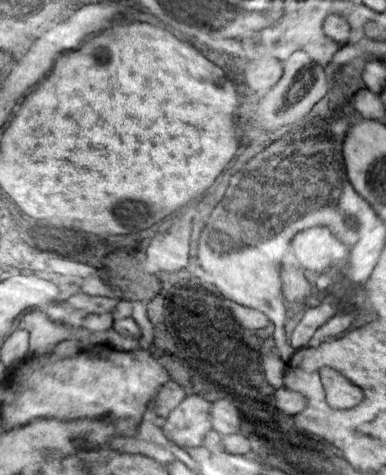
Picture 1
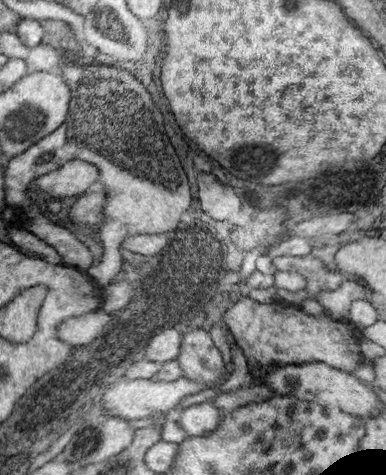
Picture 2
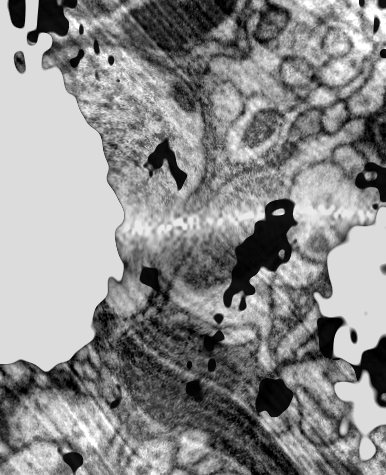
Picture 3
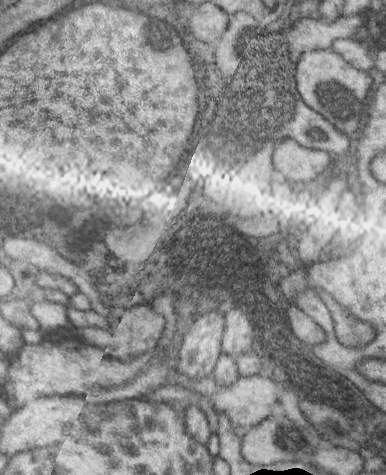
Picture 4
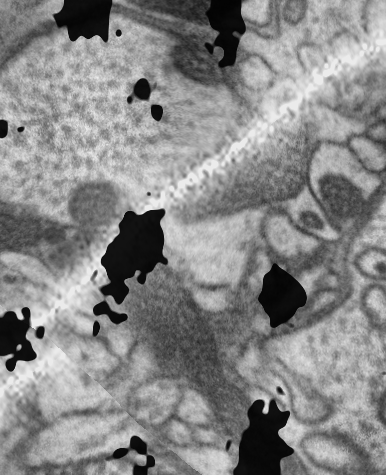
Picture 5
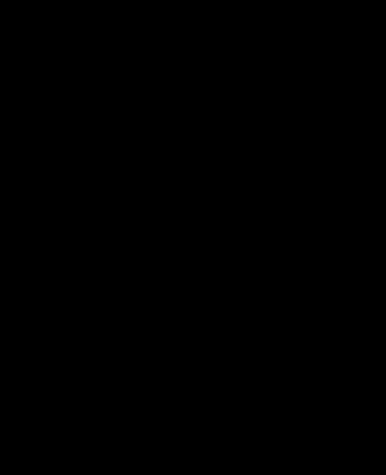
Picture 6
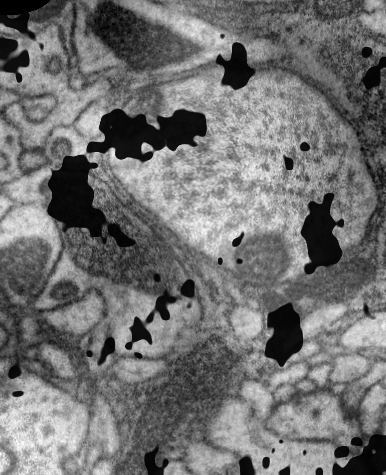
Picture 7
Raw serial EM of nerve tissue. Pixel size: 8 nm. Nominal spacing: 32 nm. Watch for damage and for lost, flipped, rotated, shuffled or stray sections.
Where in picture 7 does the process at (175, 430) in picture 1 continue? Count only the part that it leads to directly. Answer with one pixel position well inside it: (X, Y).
(222, 469)

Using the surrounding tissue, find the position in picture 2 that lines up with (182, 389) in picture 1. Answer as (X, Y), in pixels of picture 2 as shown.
(212, 327)

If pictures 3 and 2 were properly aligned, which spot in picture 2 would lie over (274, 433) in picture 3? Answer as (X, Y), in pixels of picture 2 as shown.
(69, 344)

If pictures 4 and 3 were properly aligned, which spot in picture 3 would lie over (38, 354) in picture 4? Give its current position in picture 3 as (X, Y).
(45, 398)

